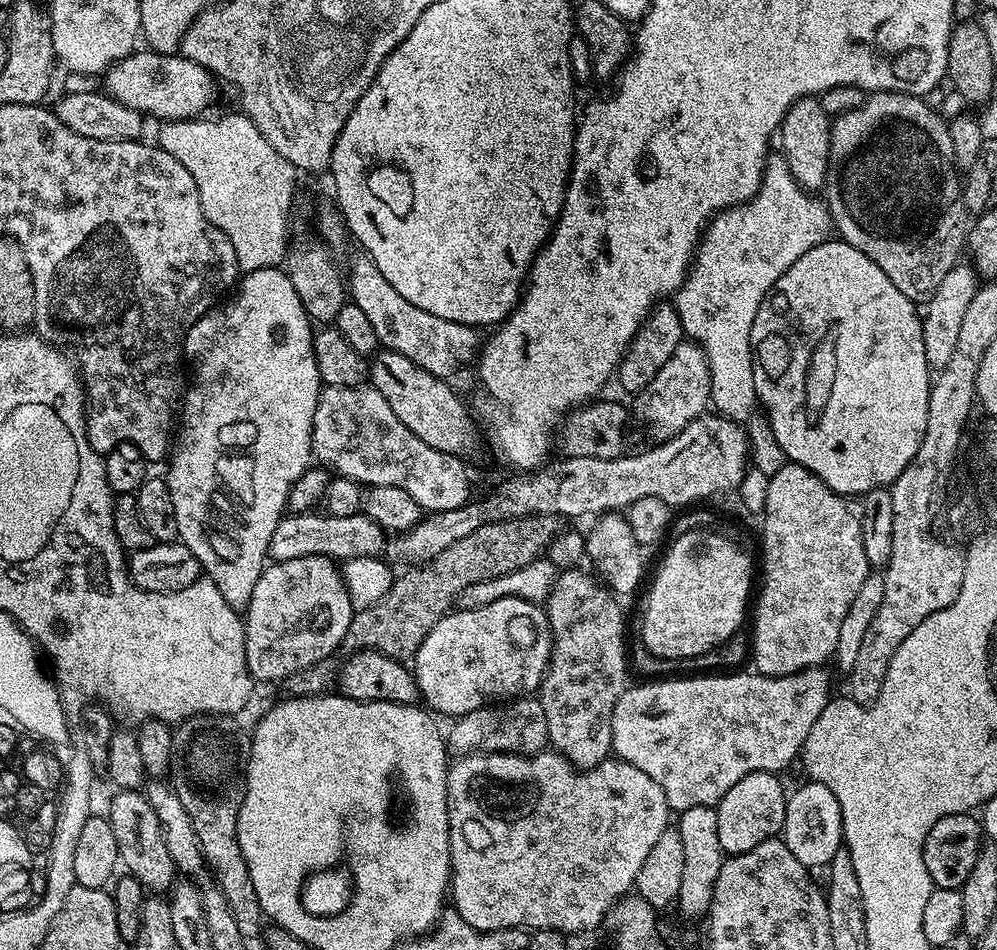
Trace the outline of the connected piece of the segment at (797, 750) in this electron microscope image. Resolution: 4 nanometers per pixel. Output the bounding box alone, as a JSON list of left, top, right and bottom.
[612,666,832,814]

